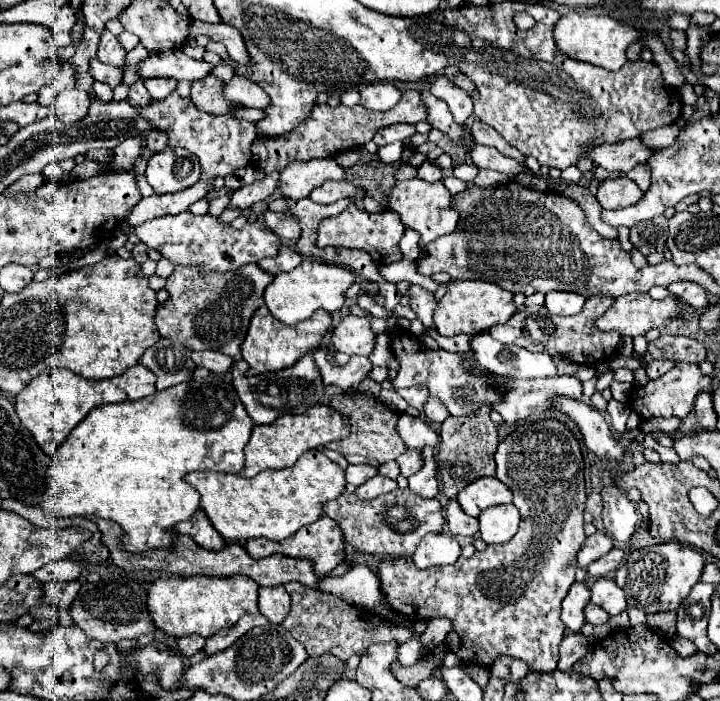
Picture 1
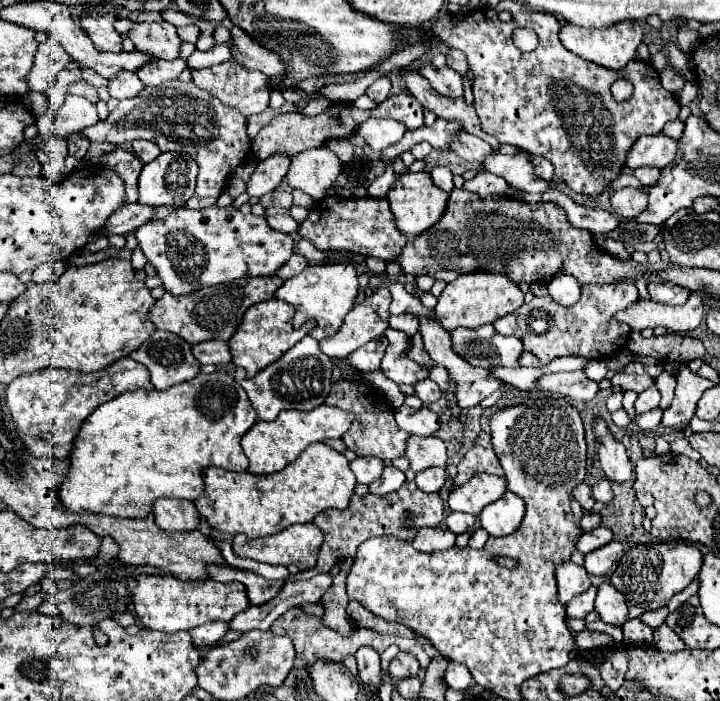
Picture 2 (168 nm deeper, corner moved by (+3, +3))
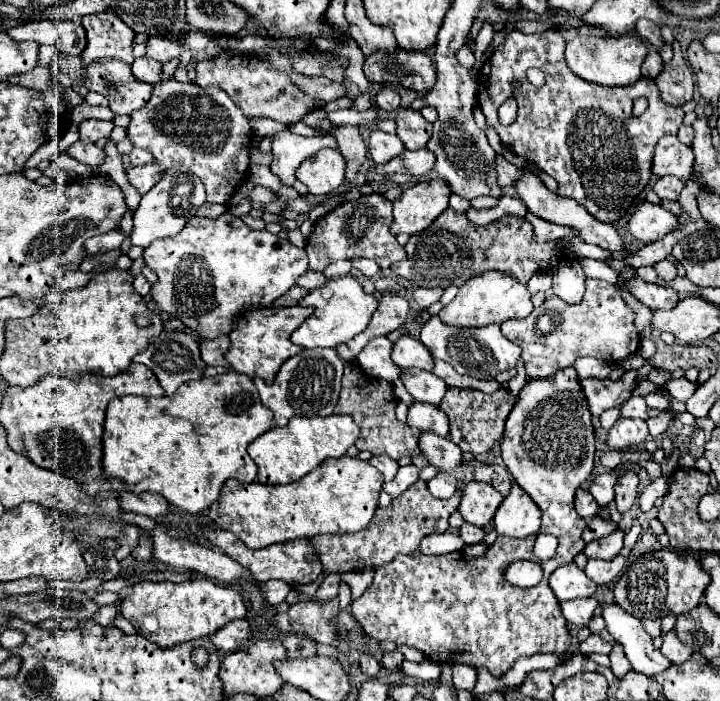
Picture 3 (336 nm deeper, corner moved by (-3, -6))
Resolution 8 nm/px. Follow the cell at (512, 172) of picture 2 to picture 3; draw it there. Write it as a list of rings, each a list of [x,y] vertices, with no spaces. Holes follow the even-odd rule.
[[[524,172],[524,176],[516,182],[516,190],[520,194],[520,200],[526,204],[528,212],[536,214],[538,218],[546,220],[546,222],[552,222],[552,224],[560,224],[560,226],[566,226],[566,228],[572,228],[578,232],[578,238],[588,242],[588,244],[596,244],[608,252],[624,252],[626,246],[622,244],[622,238],[620,234],[616,232],[616,228],[612,224],[604,224],[604,222],[598,222],[594,216],[590,216],[584,206],[580,206],[576,200],[568,200],[568,198],[560,198],[556,194],[552,194],[538,178],[534,172]]]

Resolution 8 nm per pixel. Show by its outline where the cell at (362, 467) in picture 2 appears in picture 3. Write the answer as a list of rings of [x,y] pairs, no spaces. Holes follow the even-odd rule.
[[[372,456],[368,462],[370,462],[378,472],[384,474],[384,480],[386,480],[386,482],[396,476],[396,470],[398,470],[398,462],[396,462],[396,460],[392,460],[392,458],[388,458],[388,456]]]

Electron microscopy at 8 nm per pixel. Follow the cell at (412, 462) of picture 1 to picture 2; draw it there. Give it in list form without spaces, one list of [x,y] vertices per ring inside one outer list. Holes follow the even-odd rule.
[[[416,437],[408,439],[406,457],[410,459],[410,469],[420,473],[428,467],[446,467],[446,445],[438,437]]]

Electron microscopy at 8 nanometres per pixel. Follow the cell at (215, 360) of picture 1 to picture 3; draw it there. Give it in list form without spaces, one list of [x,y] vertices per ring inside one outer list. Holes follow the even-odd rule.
[[[220,336],[214,340],[202,340],[200,342],[200,352],[202,352],[202,360],[208,366],[228,366],[224,352],[230,348],[230,340],[228,336]]]

